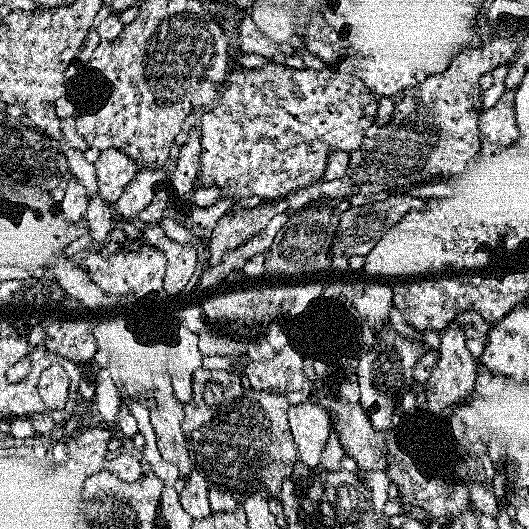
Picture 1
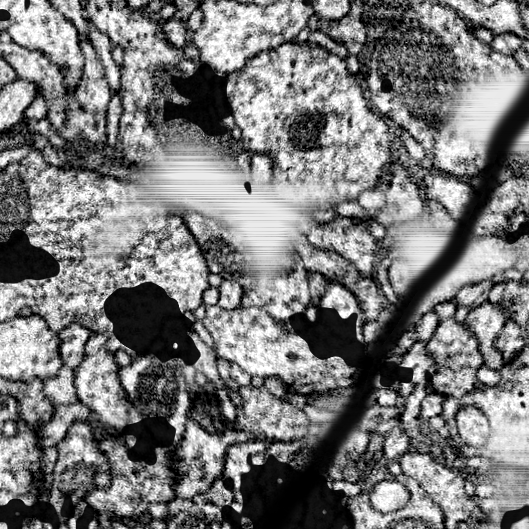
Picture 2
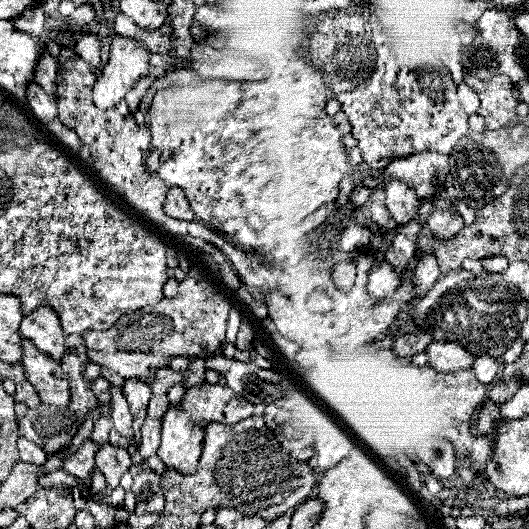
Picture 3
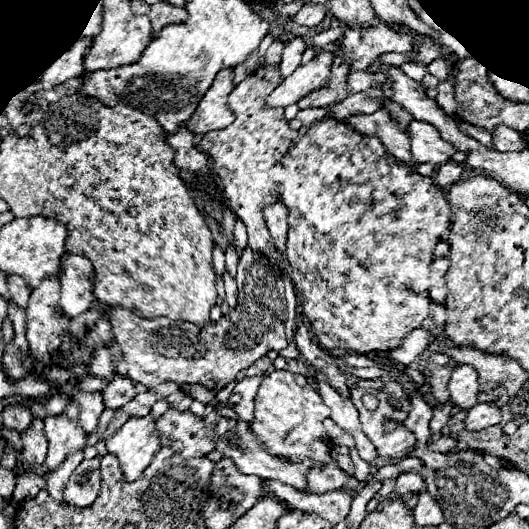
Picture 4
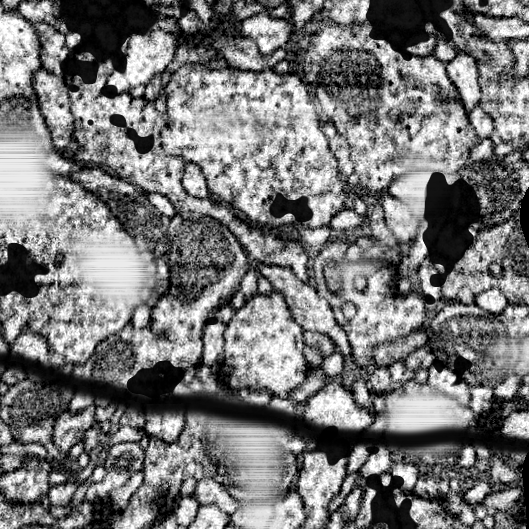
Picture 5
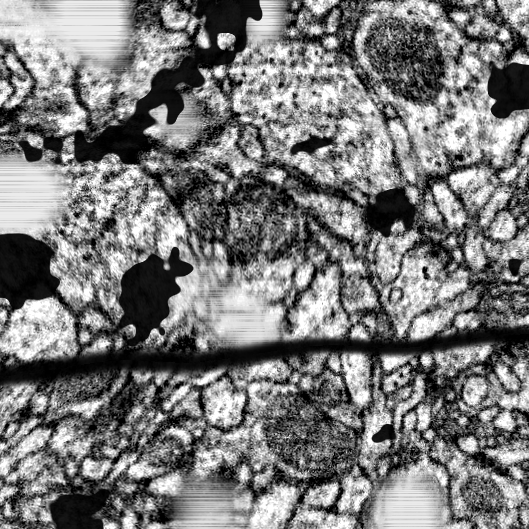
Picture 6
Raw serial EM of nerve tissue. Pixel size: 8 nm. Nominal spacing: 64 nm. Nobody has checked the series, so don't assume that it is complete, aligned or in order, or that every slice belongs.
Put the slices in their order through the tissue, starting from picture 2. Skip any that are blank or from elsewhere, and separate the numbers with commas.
2, 1, 6, 5, 3, 4

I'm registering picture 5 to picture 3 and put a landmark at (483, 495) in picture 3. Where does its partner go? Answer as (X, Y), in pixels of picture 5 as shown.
(482, 462)

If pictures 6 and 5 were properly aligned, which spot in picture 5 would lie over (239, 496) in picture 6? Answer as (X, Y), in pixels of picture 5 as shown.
(181, 508)

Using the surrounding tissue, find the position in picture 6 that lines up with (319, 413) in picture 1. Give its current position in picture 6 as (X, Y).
(215, 387)

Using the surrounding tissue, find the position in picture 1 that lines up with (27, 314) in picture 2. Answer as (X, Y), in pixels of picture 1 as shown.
(524, 306)

